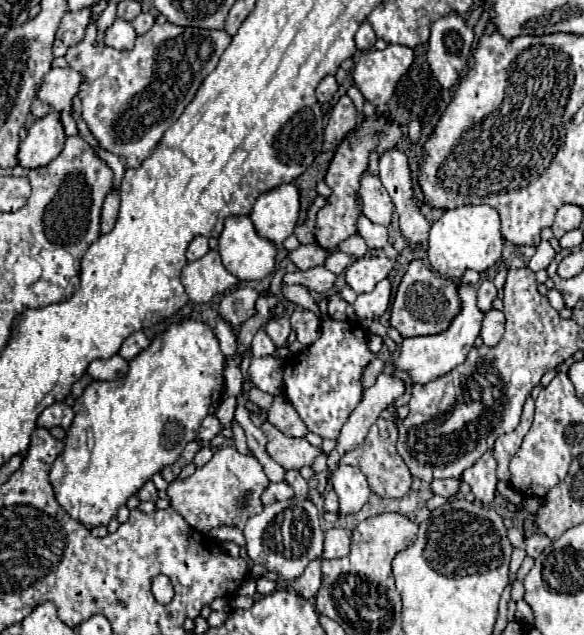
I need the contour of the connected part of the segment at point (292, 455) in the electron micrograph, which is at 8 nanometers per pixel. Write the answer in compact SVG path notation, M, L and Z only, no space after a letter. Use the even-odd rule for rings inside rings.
M266 420L262 432L268 438L268 454L286 470L300 470L302 466L312 466L312 462L322 454L322 448L308 444L306 438L288 438Z

